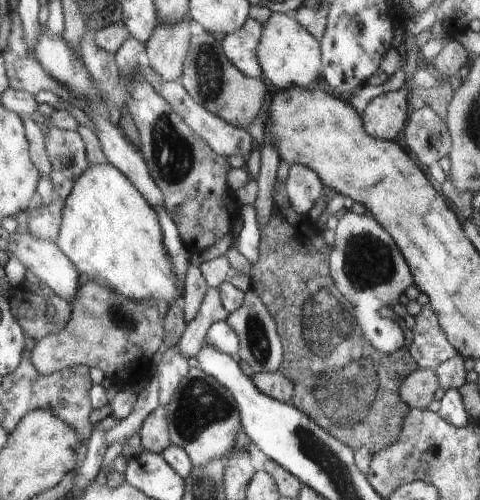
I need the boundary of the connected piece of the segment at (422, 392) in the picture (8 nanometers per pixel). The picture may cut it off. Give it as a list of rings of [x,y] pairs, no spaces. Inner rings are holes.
[[[418,368],[415,373],[409,374],[400,386],[400,398],[409,403],[410,408],[427,410],[437,388],[439,382],[435,369]]]

